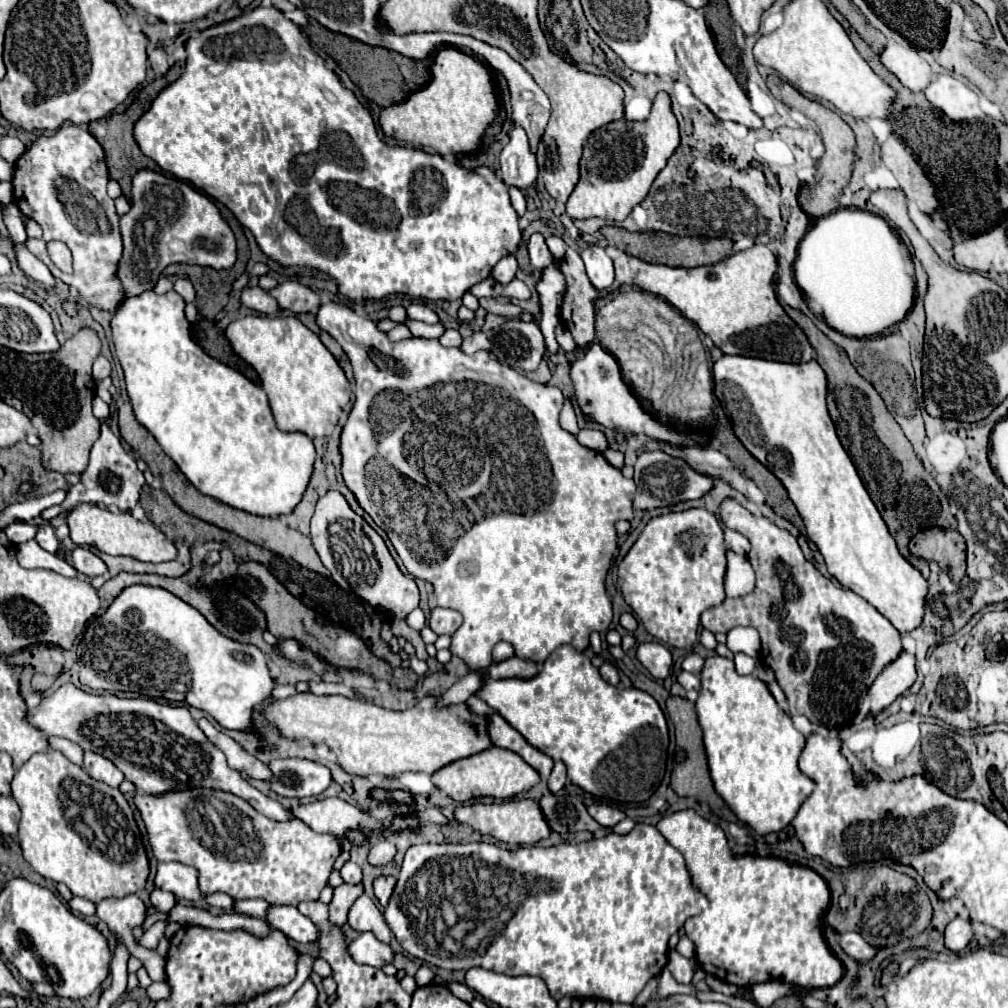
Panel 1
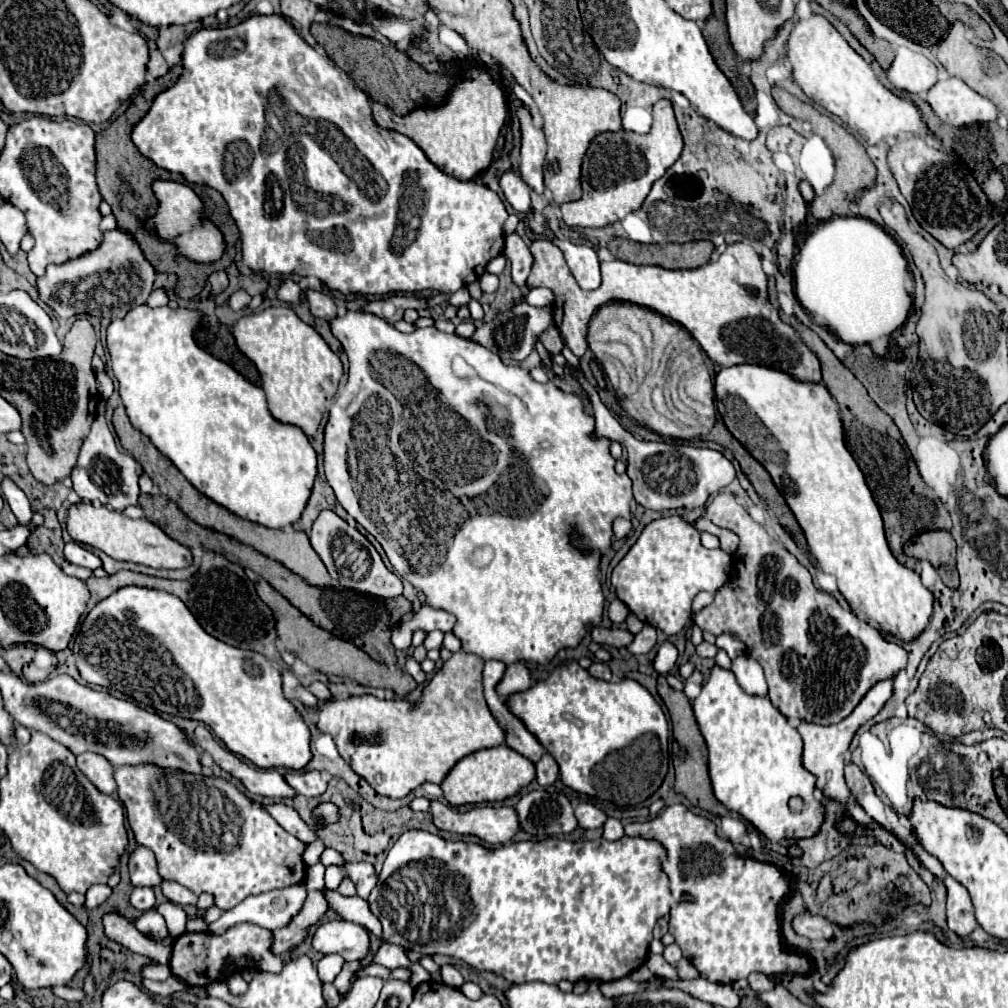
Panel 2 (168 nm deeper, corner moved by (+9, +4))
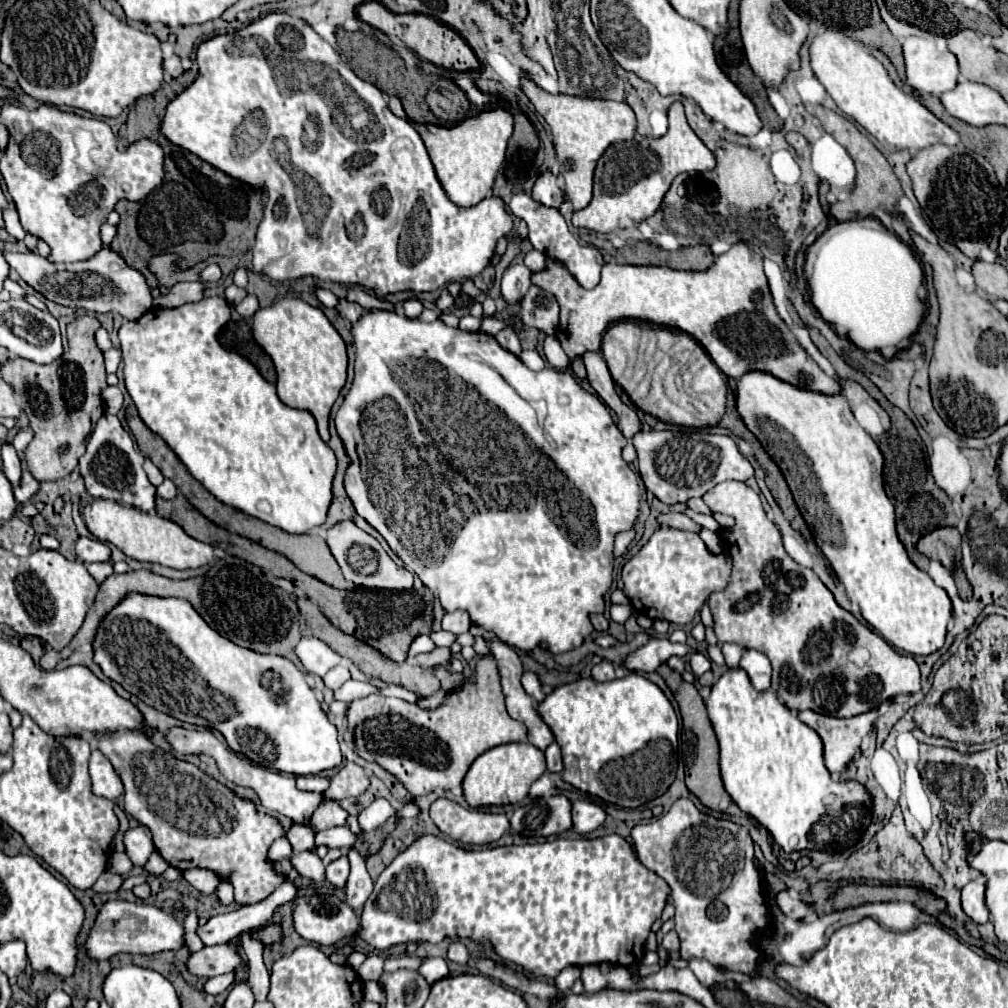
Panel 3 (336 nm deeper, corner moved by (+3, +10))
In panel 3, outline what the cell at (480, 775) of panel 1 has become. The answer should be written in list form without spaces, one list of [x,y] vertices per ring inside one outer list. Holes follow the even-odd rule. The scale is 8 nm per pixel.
[[[506,743],[496,745],[488,751],[484,751],[468,769],[462,789],[464,799],[470,807],[482,807],[482,805],[506,805],[506,803],[518,803],[528,795],[530,785],[546,771],[544,753],[536,749],[530,743]]]

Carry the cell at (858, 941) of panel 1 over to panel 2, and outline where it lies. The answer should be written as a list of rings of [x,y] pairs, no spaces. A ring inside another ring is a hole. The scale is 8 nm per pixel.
[[[804,913],[804,915],[796,915],[792,919],[792,929],[808,939],[832,939],[834,937],[834,925],[820,915],[812,915],[812,913]]]

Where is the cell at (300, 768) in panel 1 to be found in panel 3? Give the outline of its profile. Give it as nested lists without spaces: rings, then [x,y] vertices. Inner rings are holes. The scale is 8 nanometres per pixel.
[[[300,775],[300,777],[296,777],[296,787],[302,791],[324,793],[330,787],[330,781],[320,775]]]

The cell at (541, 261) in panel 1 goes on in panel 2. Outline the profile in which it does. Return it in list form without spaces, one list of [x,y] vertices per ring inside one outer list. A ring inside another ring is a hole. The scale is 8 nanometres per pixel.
[[[512,233],[512,235],[506,237],[504,257],[512,265],[512,281],[514,281],[514,285],[522,287],[526,283],[526,277],[528,277],[528,273],[532,269],[534,259],[532,259],[532,253],[526,247],[526,243],[516,233]]]

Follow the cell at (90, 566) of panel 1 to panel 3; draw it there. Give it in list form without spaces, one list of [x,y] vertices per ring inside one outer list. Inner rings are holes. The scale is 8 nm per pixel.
[[[82,537],[76,541],[76,557],[82,559],[84,563],[92,563],[92,561],[110,561],[110,547],[104,545],[98,539],[88,539]]]

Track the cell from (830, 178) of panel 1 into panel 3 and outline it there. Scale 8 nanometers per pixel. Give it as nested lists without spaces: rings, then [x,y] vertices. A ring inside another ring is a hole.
[[[804,105],[804,107],[808,113],[812,113],[814,117],[820,119],[822,127],[848,151],[848,155],[852,157],[852,161],[856,165],[856,185],[854,185],[854,191],[850,193],[850,199],[846,203],[832,203],[830,215],[838,221],[846,221],[846,219],[856,219],[856,217],[868,217],[874,209],[880,209],[880,207],[886,211],[894,211],[894,203],[902,195],[902,187],[900,187],[898,177],[892,173],[892,167],[888,165],[886,157],[848,119],[844,119],[844,117],[836,115],[834,111],[828,111],[820,105]]]

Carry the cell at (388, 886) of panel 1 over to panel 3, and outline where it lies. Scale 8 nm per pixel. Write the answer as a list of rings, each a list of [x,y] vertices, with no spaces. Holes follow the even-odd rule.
[[[342,855],[340,859],[332,861],[332,863],[326,867],[326,881],[330,881],[330,883],[336,885],[336,887],[344,887],[346,881],[348,881],[348,871],[350,871],[348,857]]]

